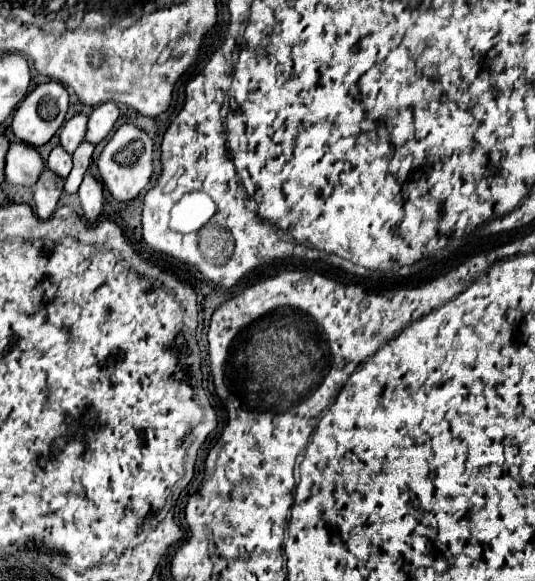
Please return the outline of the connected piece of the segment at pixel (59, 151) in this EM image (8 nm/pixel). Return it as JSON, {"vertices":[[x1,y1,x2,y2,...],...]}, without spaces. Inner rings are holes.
{"vertices":[[56,146,56,148,50,152,46,166,48,166,54,174,58,174,60,178,66,178,66,176,70,174,70,170,72,170,72,156,70,156,62,146]]}

